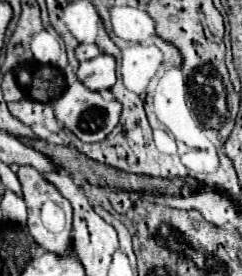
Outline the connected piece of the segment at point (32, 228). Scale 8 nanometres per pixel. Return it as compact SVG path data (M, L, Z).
M21 166L17 176L21 182L23 198L29 212L27 228L31 236L43 250L51 250L59 254L65 252L71 244L71 204L67 202L67 198L63 198L63 194L59 194L59 190L55 190L55 186L51 186L51 182L45 180L45 176L39 170L31 166Z

